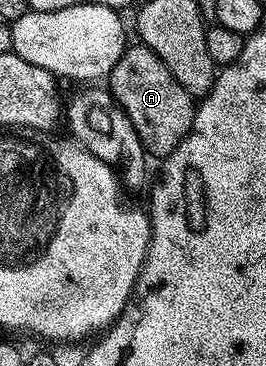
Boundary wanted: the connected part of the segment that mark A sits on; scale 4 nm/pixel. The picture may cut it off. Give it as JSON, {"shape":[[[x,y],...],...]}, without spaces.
{"shape":[[[140,43],[130,44],[125,54],[115,63],[107,78],[107,88],[117,100],[117,105],[131,119],[146,154],[153,153],[158,159],[164,159],[183,143],[191,131],[195,112],[195,99],[167,71],[163,59],[152,53]]]}

